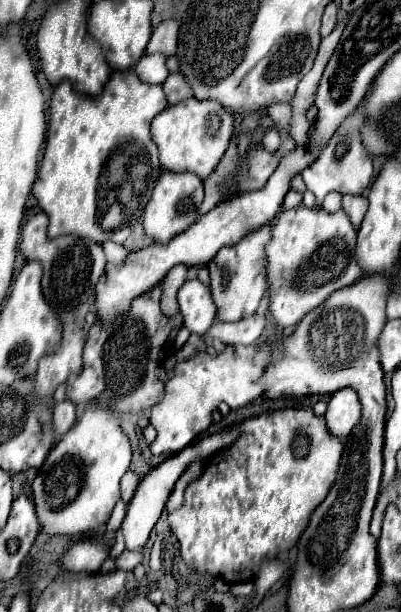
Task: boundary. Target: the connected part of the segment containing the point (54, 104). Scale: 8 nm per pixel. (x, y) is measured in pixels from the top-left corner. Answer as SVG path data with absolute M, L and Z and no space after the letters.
M133 71L113 73L103 93L97 97L81 95L73 91L69 83L59 83L51 97L45 155L33 185L33 195L49 217L51 239L59 235L77 235L95 243L109 239L109 233L101 229L95 217L97 179L101 165L119 143L133 139L145 147L147 163L151 163L151 167L147 167L147 179L153 181L161 167L157 161L157 145L149 133L149 123L165 107L167 99L161 85L143 83Z

